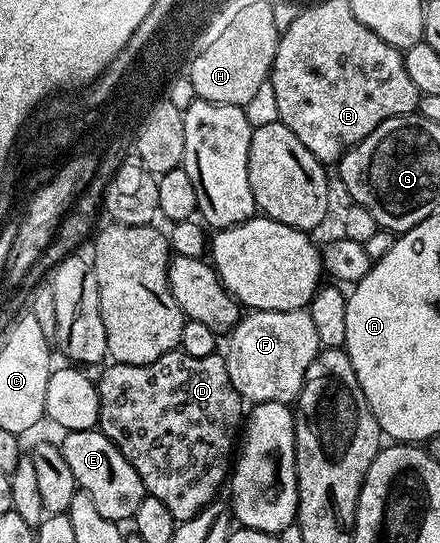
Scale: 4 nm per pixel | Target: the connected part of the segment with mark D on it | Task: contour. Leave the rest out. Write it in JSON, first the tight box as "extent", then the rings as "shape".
{"extent":[96,348,243,524],"shape":[[[178,348],[159,356],[159,360],[155,360],[151,364],[140,366],[139,364],[113,362],[106,365],[105,368],[106,370],[102,372],[101,378],[96,379],[97,395],[99,396],[99,420],[97,421],[97,426],[101,433],[107,436],[107,440],[111,440],[111,444],[115,444],[115,448],[119,448],[119,452],[123,452],[127,464],[131,464],[131,468],[135,468],[135,472],[139,472],[139,480],[143,480],[146,495],[162,502],[170,510],[171,516],[177,523],[180,524],[191,520],[191,516],[203,512],[203,508],[207,508],[215,501],[220,495],[217,493],[220,492],[221,485],[224,482],[226,485],[227,479],[231,474],[231,455],[234,453],[235,443],[238,441],[239,431],[243,426],[243,410],[241,414],[243,399],[239,396],[239,392],[235,392],[235,384],[231,384],[231,376],[227,376],[227,364],[224,357],[220,353],[215,353],[211,356],[187,356]]]}

